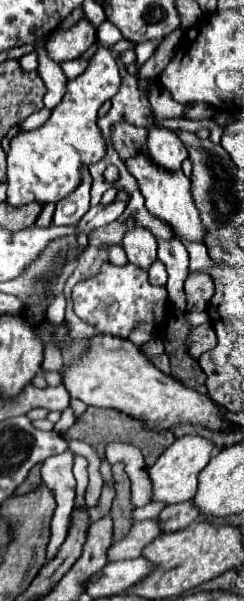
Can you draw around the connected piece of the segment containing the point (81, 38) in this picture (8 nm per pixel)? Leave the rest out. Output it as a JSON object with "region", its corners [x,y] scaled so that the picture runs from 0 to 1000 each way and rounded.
{"region":[[[336,27],[311,43],[279,50],[230,50],[221,63],[205,60],[189,67],[189,83],[221,103],[262,103],[328,97],[385,70],[393,70],[393,47],[352,27]]]}

